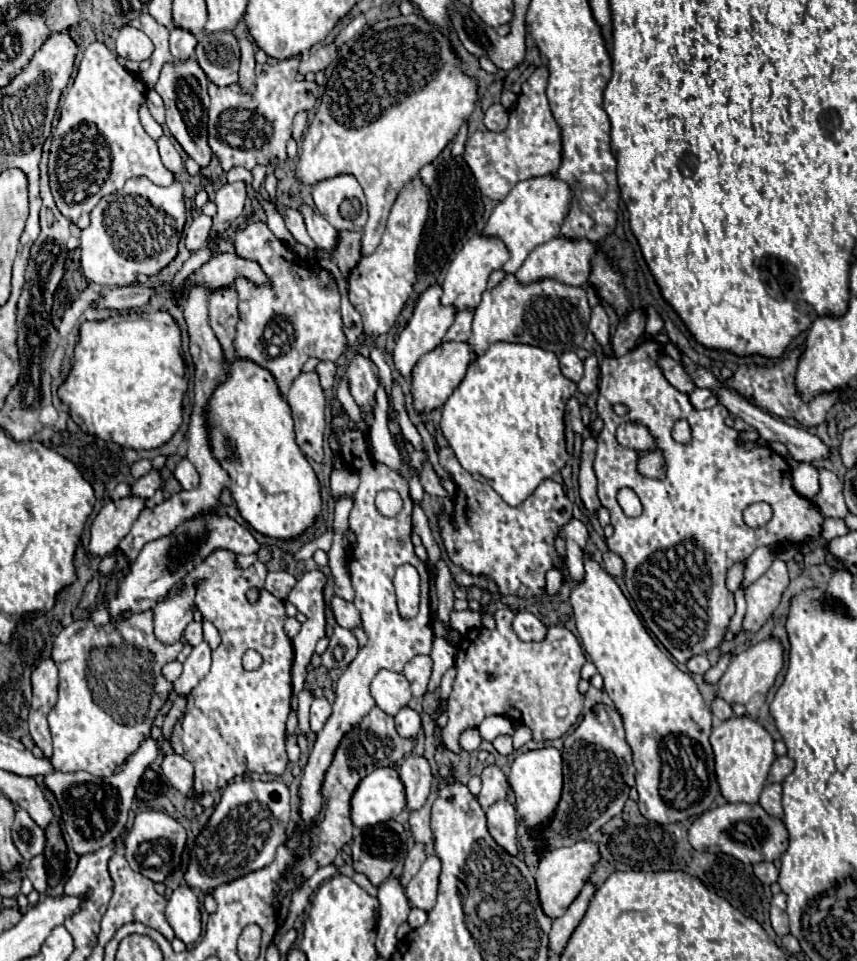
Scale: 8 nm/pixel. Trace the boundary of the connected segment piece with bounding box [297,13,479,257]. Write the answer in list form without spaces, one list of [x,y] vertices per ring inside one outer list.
[[[399,15],[391,21],[379,21],[359,35],[359,39],[341,49],[341,57],[327,81],[321,105],[315,119],[303,137],[303,153],[297,163],[297,177],[301,183],[319,183],[323,179],[351,173],[361,183],[367,195],[369,219],[363,227],[361,255],[371,255],[383,235],[387,215],[397,193],[411,181],[419,169],[445,149],[445,145],[459,133],[477,103],[479,81],[463,71],[461,59],[453,51],[447,35],[421,15]]]

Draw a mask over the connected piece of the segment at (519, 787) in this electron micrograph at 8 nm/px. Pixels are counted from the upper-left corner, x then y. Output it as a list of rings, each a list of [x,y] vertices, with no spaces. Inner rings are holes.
[[[541,747],[541,749],[525,751],[513,761],[511,771],[509,771],[509,783],[517,797],[517,815],[521,817],[527,829],[539,829],[553,817],[555,807],[561,797],[561,785],[563,785],[561,769],[563,769],[561,751],[555,747]]]

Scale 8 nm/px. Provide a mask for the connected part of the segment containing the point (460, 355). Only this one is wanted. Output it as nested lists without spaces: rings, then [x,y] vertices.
[[[445,341],[437,345],[431,353],[425,353],[415,369],[413,369],[413,399],[415,399],[415,409],[419,411],[431,411],[435,407],[441,407],[447,397],[453,393],[453,389],[461,383],[461,379],[467,373],[467,367],[477,359],[475,351],[471,349],[469,343],[461,341]]]

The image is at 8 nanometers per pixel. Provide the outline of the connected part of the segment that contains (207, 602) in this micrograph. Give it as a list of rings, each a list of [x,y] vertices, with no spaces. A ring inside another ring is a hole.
[[[215,551],[197,569],[193,569],[183,581],[179,581],[179,587],[195,585],[193,607],[203,615],[203,619],[211,621],[221,635],[221,643],[213,651],[211,671],[199,681],[199,685],[187,697],[185,715],[175,725],[171,735],[171,745],[175,753],[183,755],[195,767],[195,791],[199,793],[219,791],[235,775],[241,775],[245,771],[281,775],[289,763],[283,735],[285,735],[285,723],[291,711],[291,695],[293,695],[291,691],[293,649],[291,649],[291,639],[283,629],[283,623],[287,621],[285,605],[281,599],[277,599],[267,589],[263,589],[267,567],[261,561],[257,561],[247,569],[239,569],[239,565],[235,565],[235,557],[237,555],[229,551]],[[251,587],[263,589],[255,605],[251,605],[245,597],[247,589]],[[247,649],[257,649],[263,655],[263,665],[257,671],[245,671],[241,665],[241,657]]]

